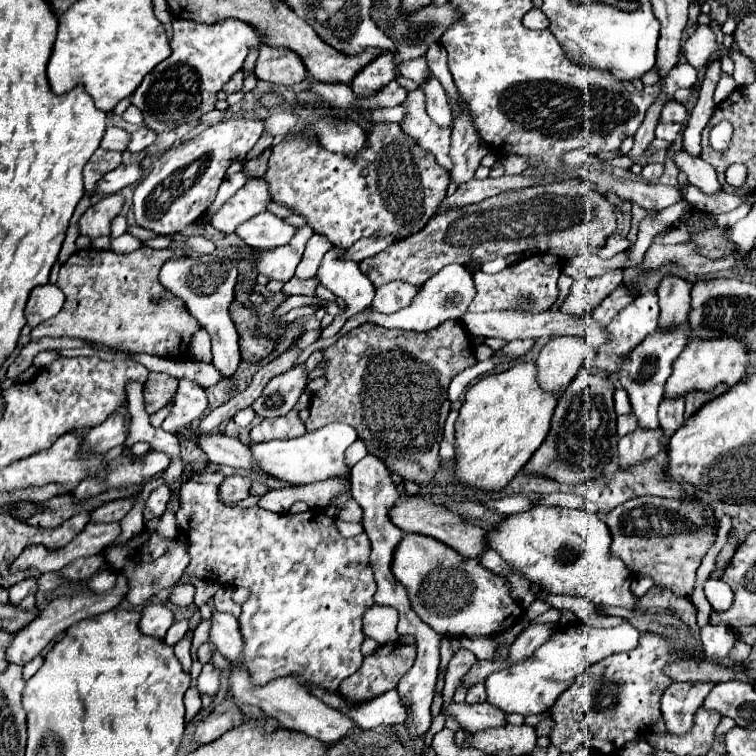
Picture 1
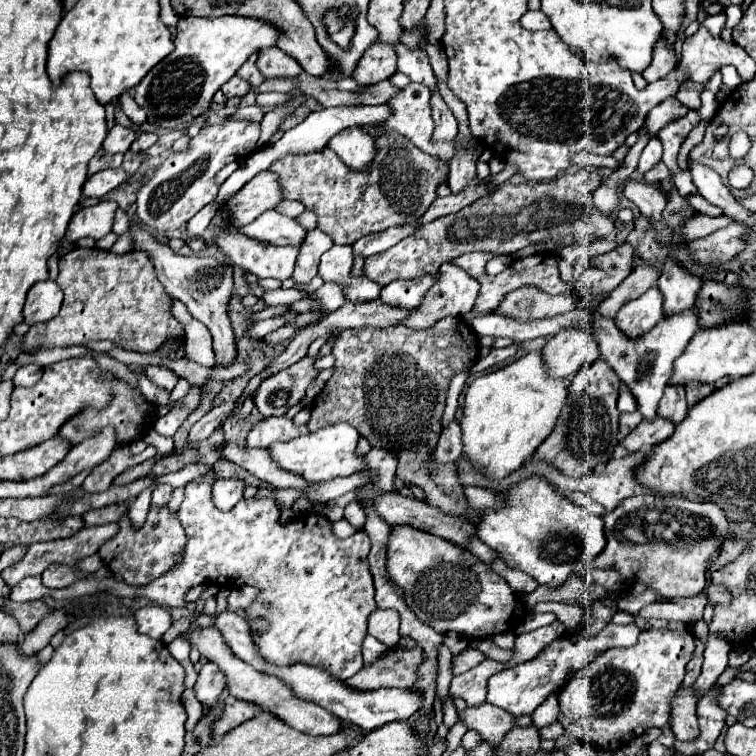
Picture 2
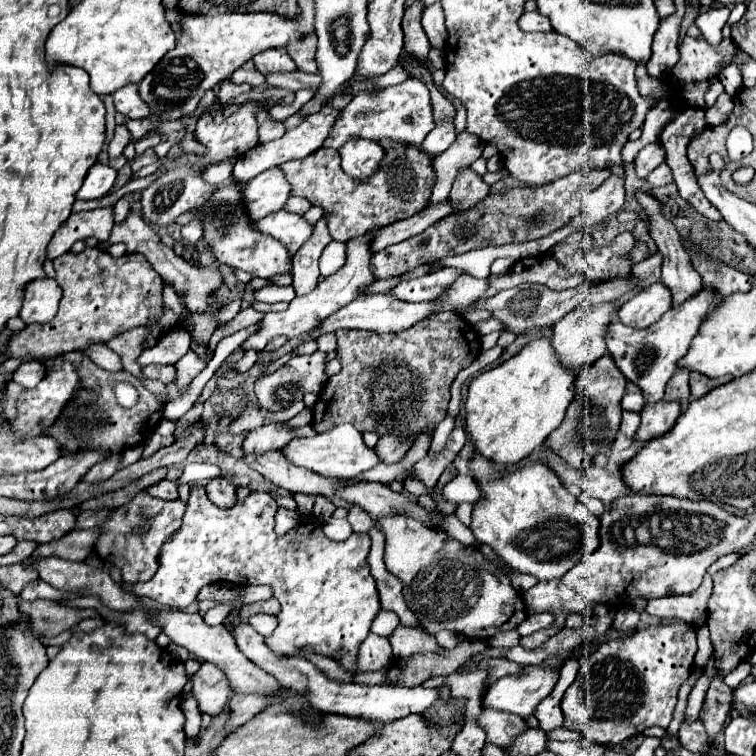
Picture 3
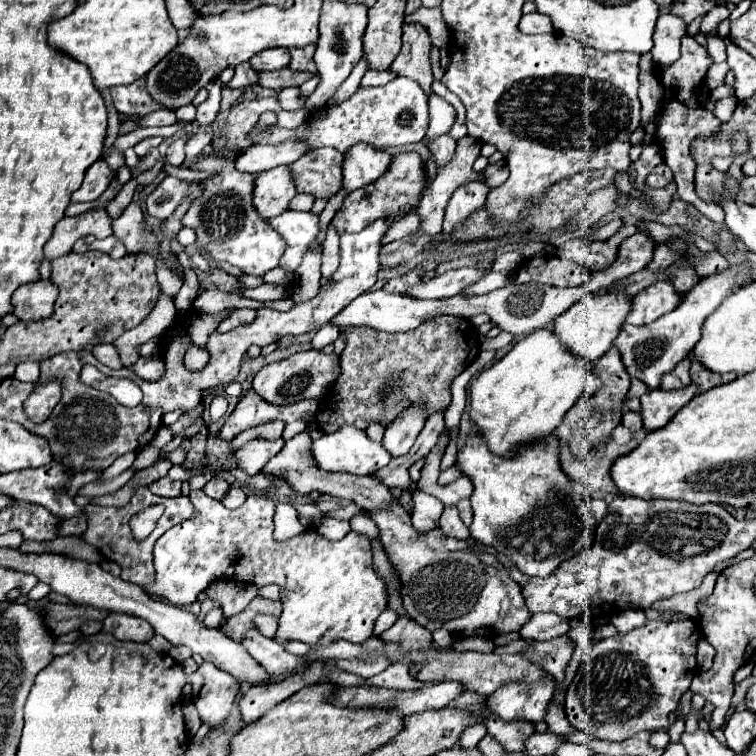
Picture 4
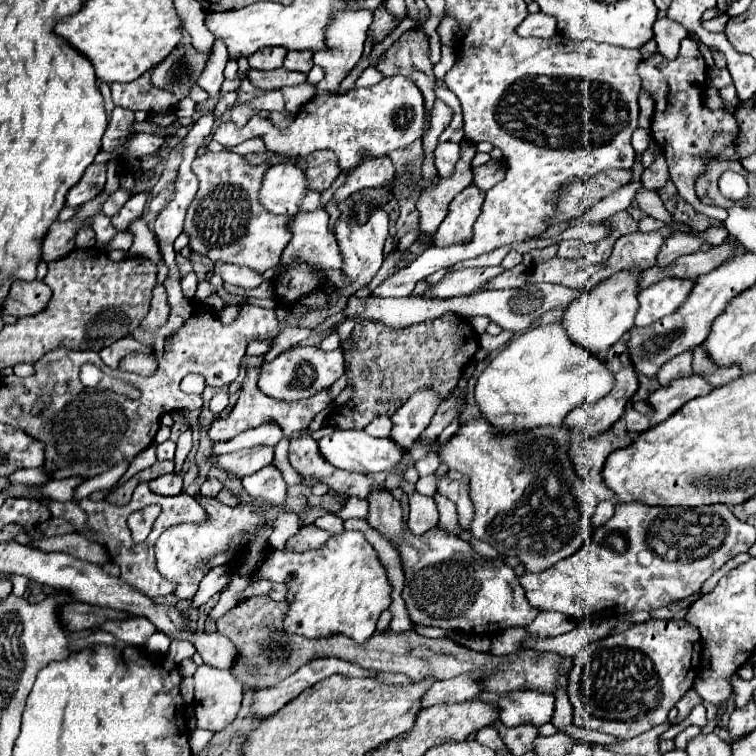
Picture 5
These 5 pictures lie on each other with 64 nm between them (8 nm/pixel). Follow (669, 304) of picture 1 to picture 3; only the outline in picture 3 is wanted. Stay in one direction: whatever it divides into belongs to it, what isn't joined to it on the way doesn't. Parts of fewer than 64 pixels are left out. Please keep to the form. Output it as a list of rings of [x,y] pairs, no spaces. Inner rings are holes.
[[[636,190],[636,192],[634,192],[634,198],[638,200],[638,204],[642,206],[644,214],[648,216],[651,224],[651,236],[662,254],[662,258],[664,258],[660,282],[672,292],[672,306],[680,306],[680,304],[684,304],[688,298],[696,296],[696,292],[700,292],[700,290],[704,288],[702,278],[700,278],[700,274],[692,268],[690,256],[688,256],[688,253],[681,245],[680,236],[675,226],[662,215],[660,202],[658,202],[652,194],[648,194],[648,192],[644,192],[644,190]]]

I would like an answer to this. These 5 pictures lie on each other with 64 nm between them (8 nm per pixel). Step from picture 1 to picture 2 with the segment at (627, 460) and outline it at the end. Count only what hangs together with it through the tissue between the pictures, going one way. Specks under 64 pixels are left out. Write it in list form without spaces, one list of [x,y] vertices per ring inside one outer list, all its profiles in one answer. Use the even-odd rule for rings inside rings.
[[[656,416],[654,422],[642,422],[636,430],[632,430],[622,440],[622,446],[626,448],[626,454],[634,454],[634,452],[640,452],[644,448],[650,450],[656,444],[670,438],[672,432],[674,432],[674,426],[670,426],[670,422],[666,422],[664,418]]]

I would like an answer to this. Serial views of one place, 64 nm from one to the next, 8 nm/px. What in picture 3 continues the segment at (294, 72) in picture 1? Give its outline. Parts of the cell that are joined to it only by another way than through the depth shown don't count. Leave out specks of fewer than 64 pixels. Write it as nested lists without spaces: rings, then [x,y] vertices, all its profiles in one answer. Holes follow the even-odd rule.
[[[284,48],[264,50],[262,54],[256,54],[252,60],[254,60],[256,68],[262,74],[270,74],[270,72],[294,72],[296,70],[294,60],[286,54]]]

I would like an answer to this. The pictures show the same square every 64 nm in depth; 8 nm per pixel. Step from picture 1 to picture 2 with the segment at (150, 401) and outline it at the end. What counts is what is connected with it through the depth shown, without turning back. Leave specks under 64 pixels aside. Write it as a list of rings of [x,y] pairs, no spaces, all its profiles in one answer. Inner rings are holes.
[[[146,366],[146,376],[158,386],[158,388],[164,388],[168,392],[174,390],[174,386],[178,384],[178,376],[174,372],[170,372],[168,368],[164,366]]]

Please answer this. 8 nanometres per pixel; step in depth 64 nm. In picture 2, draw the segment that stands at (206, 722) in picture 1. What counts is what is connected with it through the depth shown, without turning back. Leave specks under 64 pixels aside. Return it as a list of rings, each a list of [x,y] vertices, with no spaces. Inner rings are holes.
[[[228,696],[224,700],[224,714],[212,724],[210,728],[210,734],[214,738],[220,738],[222,734],[230,732],[234,726],[250,720],[254,714],[258,714],[260,708],[248,704],[248,702],[242,702],[242,700],[234,700],[232,696]]]

